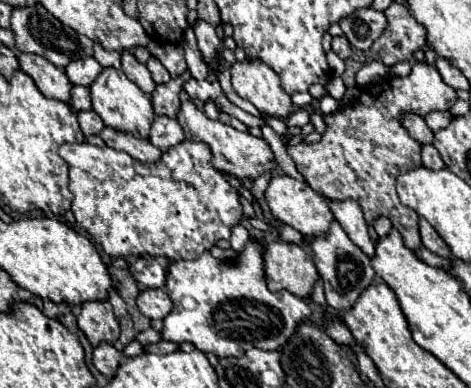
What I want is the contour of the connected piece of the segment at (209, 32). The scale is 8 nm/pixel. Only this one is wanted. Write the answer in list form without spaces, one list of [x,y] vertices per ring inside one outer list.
[[[196,20],[194,22],[194,34],[196,34],[196,40],[198,40],[198,48],[204,56],[204,62],[214,68],[216,62],[220,62],[220,56],[216,54],[216,48],[218,48],[216,30],[208,22]]]

